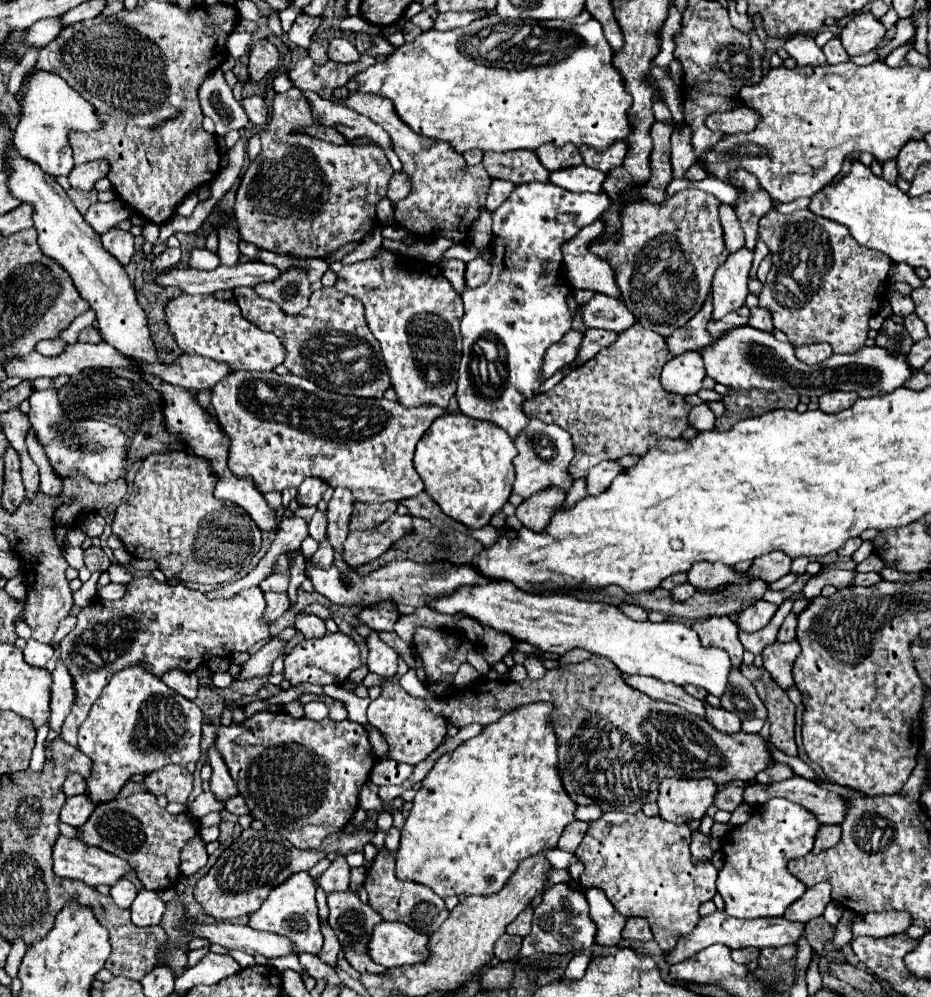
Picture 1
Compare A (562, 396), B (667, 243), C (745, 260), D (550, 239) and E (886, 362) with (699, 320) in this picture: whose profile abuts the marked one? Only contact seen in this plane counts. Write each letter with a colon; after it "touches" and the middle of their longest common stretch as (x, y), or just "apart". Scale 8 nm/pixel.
A: touches (668, 347)
B: touches (688, 319)
C: touches (711, 307)
D: apart
E: touches (708, 347)

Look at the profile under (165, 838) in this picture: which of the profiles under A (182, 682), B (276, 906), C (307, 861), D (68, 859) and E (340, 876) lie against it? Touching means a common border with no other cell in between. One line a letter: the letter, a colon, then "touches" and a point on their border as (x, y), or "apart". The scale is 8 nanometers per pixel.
A: apart
B: apart
C: apart
D: touches (106, 851)
E: apart

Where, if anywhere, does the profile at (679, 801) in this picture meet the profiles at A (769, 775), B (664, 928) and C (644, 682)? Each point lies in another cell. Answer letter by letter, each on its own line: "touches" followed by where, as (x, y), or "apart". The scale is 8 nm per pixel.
A: apart
B: touches (670, 821)
C: apart

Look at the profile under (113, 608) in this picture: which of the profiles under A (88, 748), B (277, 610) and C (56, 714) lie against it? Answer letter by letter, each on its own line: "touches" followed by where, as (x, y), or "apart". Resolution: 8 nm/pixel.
A: touches (105, 686)
B: touches (264, 609)
C: touches (74, 693)

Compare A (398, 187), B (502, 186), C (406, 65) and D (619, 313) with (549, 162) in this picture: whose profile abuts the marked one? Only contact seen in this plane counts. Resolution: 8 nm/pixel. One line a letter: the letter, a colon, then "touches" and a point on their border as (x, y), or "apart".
A: apart
B: apart
C: touches (557, 145)
D: apart

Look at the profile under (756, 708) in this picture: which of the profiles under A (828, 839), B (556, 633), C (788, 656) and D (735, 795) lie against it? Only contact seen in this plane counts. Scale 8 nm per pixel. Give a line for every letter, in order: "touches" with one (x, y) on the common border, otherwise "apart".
A: apart
B: touches (727, 681)
C: apart
D: apart

